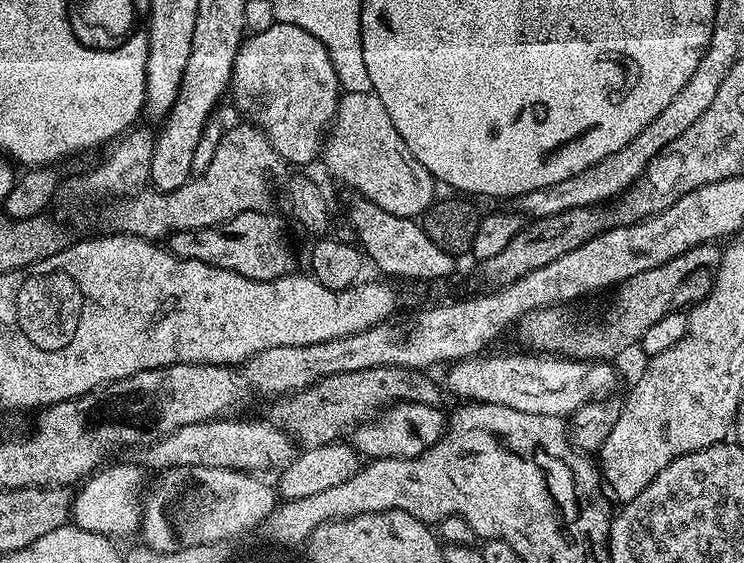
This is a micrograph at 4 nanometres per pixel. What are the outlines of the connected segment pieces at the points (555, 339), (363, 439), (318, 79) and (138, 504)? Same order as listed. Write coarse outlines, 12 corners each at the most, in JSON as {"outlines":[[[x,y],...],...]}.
{"outlines":[[[700,244],[615,289],[592,324],[564,306],[519,320],[536,354],[615,361],[654,322],[716,284],[721,249]],[[393,404],[350,443],[372,460],[420,456],[444,437],[432,404]],[[272,22],[230,100],[285,165],[321,155],[342,89],[326,46]],[[101,467],[72,498],[75,527],[109,538],[142,524],[146,472]]]}

